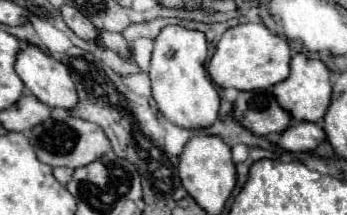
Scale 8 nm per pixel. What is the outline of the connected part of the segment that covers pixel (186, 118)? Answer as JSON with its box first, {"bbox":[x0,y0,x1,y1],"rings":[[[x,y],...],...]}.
{"bbox":[149,25,219,127],"rings":[[[167,25],[155,37],[149,79],[153,99],[159,113],[177,127],[209,127],[217,119],[219,93],[205,71],[207,41],[201,31],[185,29],[181,25]]]}

